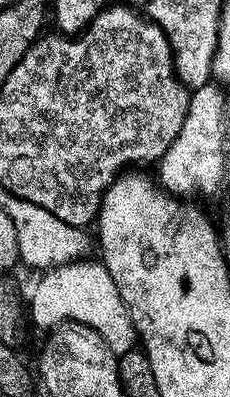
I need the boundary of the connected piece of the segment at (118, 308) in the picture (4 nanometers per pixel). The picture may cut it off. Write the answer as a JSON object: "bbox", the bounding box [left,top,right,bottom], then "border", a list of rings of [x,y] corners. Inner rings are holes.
{"bbox":[27,261,136,356],"border":[[[74,261],[44,271],[31,294],[31,304],[27,306],[29,318],[43,327],[43,330],[53,329],[62,322],[82,323],[99,332],[113,354],[120,356],[134,349],[136,330],[119,296],[118,286],[104,263],[89,261]]]}

